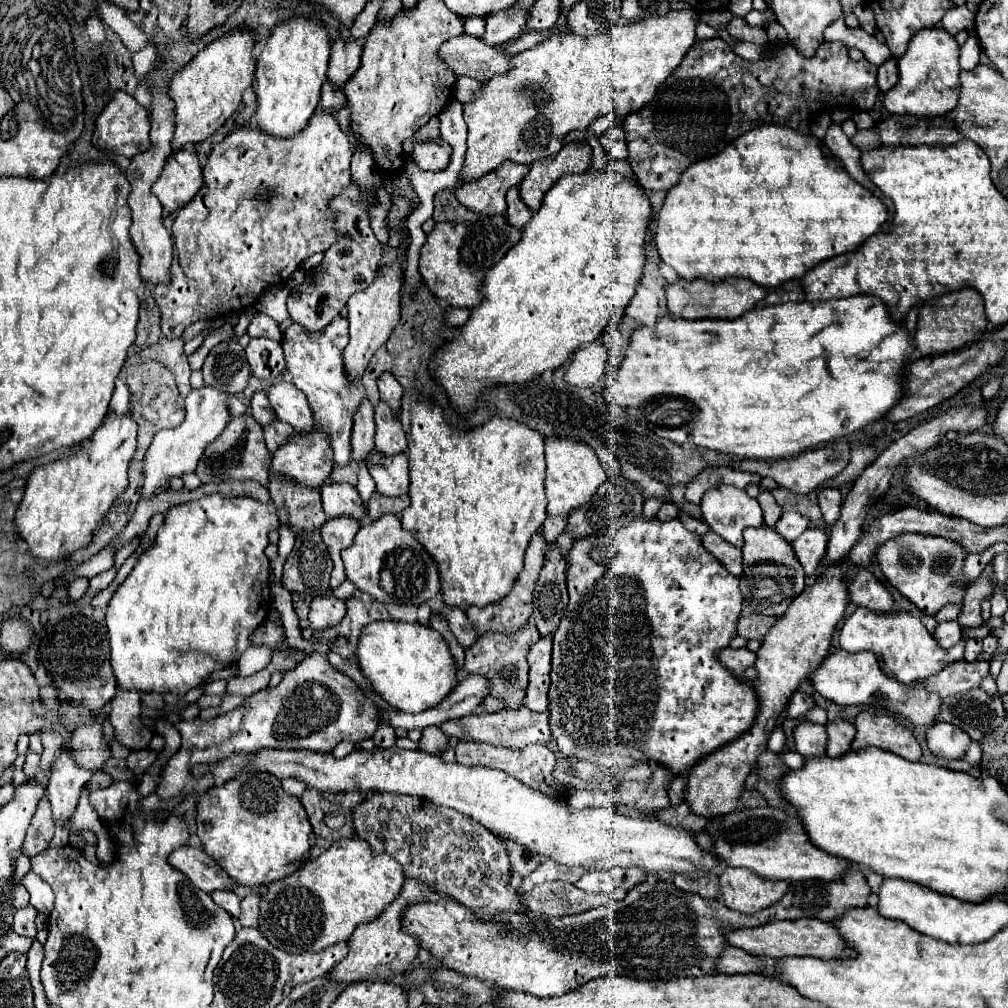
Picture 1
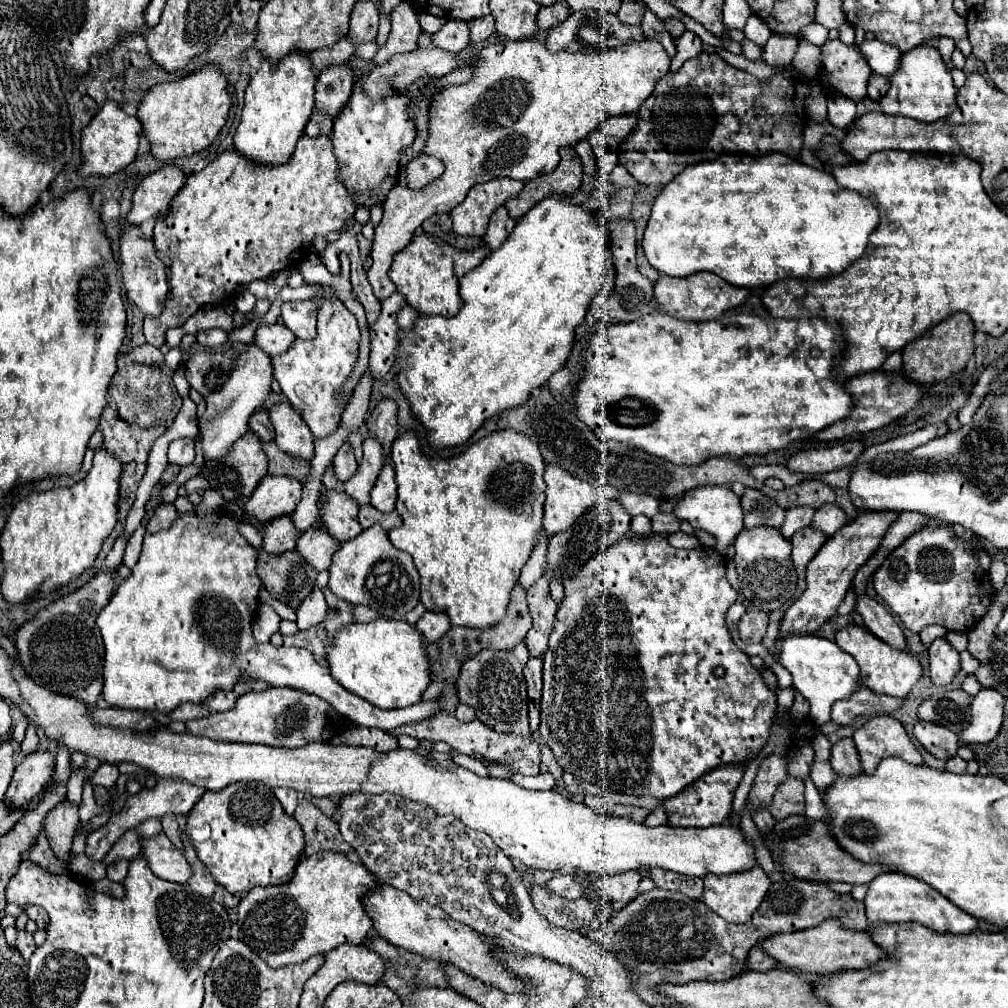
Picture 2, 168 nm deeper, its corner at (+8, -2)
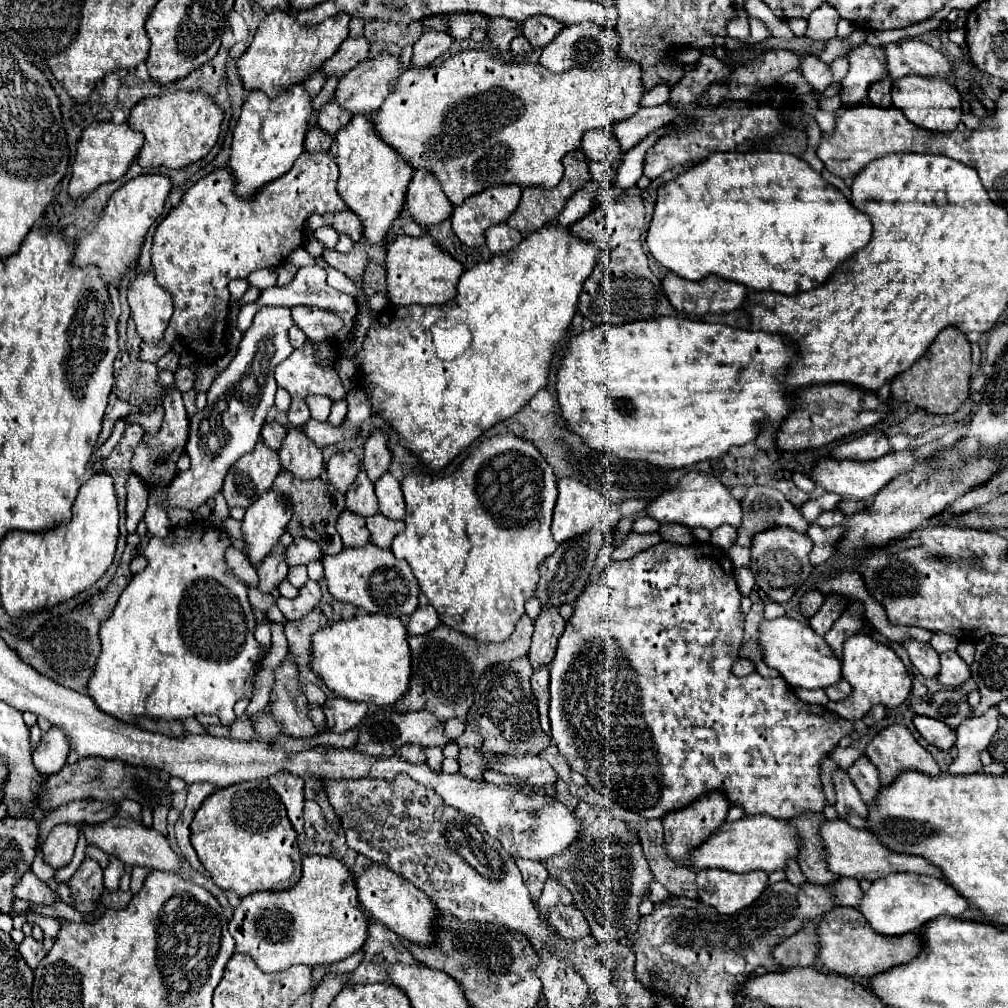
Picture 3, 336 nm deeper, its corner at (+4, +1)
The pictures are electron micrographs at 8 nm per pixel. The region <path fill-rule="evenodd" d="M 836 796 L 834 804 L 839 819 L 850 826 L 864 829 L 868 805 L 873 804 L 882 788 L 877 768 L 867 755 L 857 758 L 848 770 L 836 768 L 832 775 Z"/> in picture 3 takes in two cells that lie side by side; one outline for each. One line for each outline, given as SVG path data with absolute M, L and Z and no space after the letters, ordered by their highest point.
M867 755L857 758L846 772L859 791L863 802L866 805L873 804L882 785L879 781L877 768L867 758Z
M836 768L833 771L832 782L836 796L834 807L839 814L838 818L847 822L850 826L864 829L868 805L863 802L846 770Z

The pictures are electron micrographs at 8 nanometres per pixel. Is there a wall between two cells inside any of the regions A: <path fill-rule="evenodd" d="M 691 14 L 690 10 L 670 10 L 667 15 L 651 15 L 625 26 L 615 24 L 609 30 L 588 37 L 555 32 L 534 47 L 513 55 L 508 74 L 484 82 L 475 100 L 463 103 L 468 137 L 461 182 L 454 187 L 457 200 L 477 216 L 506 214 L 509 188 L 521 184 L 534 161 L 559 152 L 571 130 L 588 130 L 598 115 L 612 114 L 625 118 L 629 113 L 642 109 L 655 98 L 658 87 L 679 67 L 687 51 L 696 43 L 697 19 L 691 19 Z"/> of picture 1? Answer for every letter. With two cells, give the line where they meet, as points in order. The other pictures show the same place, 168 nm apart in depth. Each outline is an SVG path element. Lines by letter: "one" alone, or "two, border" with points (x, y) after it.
A: two, border (529, 166), (512, 160), (505, 160), (498, 167), (485, 174), (461, 181)

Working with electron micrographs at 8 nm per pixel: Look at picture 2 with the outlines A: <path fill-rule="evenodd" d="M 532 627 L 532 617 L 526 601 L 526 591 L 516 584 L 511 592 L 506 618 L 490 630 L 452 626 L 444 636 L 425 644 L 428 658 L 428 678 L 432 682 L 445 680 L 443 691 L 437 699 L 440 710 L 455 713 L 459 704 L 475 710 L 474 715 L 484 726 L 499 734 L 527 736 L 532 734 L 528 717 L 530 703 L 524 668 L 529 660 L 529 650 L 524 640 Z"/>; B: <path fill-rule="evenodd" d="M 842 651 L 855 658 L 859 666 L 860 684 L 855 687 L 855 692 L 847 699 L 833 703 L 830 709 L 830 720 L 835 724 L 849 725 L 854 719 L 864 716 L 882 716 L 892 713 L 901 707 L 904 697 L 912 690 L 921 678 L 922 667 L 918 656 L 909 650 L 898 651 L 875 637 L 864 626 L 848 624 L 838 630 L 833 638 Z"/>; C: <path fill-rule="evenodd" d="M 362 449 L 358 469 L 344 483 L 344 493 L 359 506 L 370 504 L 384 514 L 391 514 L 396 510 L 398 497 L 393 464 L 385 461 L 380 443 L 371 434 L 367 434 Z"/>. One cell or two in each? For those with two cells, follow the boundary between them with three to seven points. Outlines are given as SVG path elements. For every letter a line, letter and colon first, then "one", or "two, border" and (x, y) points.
A: two, border (523, 642), (508, 651), (483, 649), (469, 658), (460, 667), (457, 678), (460, 703)
B: two, border (859, 684), (863, 684), (876, 694), (903, 698)
C: two, border (386, 462), (378, 472), (370, 488), (370, 503)

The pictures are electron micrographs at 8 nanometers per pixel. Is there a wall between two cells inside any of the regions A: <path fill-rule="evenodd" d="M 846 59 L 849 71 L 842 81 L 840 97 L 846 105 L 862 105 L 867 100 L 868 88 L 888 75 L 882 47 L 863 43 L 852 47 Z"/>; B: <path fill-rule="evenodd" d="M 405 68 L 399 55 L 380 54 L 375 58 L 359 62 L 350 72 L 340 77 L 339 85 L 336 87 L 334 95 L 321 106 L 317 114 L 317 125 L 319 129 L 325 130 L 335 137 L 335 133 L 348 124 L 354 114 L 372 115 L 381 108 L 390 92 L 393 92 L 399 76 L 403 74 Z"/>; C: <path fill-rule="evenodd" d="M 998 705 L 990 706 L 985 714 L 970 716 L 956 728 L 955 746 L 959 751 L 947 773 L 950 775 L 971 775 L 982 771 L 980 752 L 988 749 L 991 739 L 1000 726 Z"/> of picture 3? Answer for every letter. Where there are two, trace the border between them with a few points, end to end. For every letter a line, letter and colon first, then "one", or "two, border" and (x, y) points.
A: one
B: two, border (334, 95), (335, 100), (352, 114)
C: one

